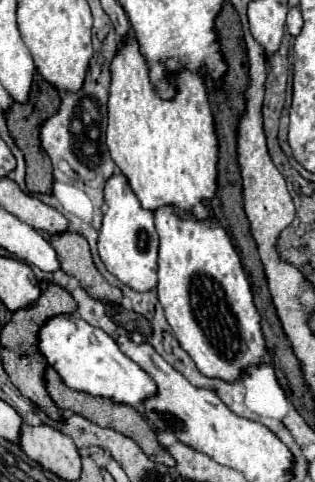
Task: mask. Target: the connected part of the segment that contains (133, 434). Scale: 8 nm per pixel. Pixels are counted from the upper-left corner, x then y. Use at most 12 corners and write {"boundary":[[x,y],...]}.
{"boundary":[[52,367],[44,379],[60,411],[134,439],[150,459],[174,465],[134,407],[74,391]]}

